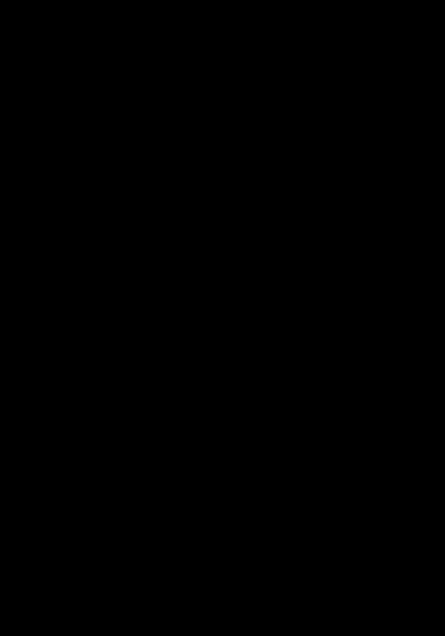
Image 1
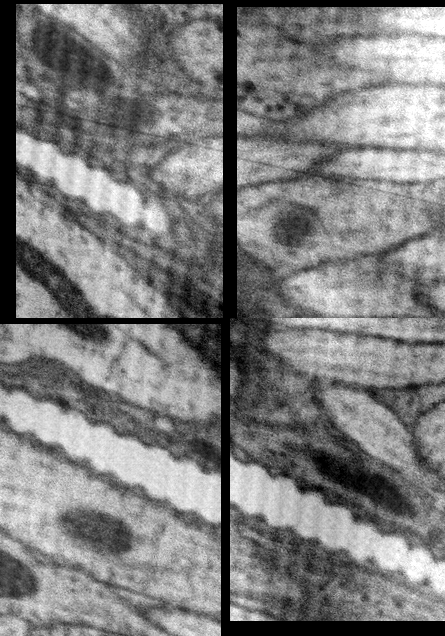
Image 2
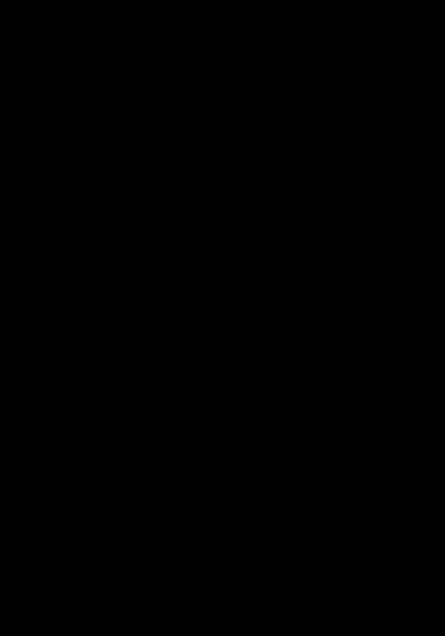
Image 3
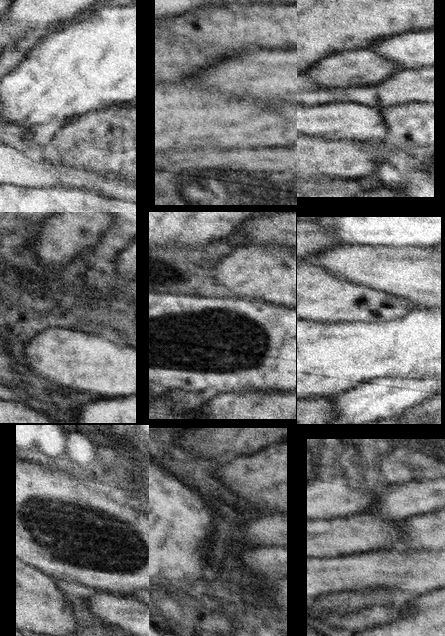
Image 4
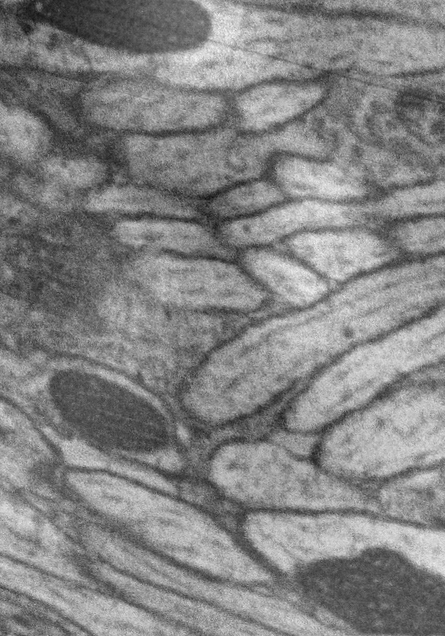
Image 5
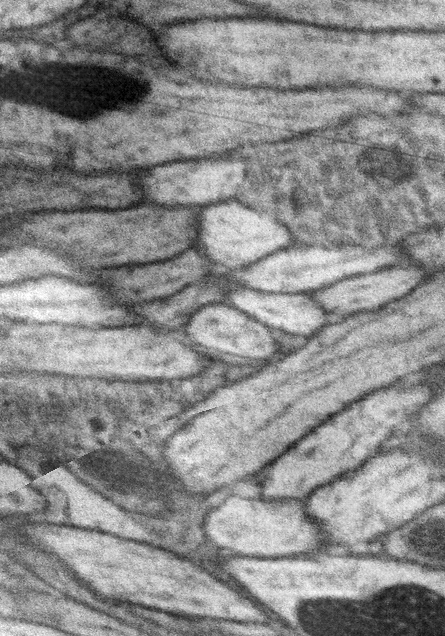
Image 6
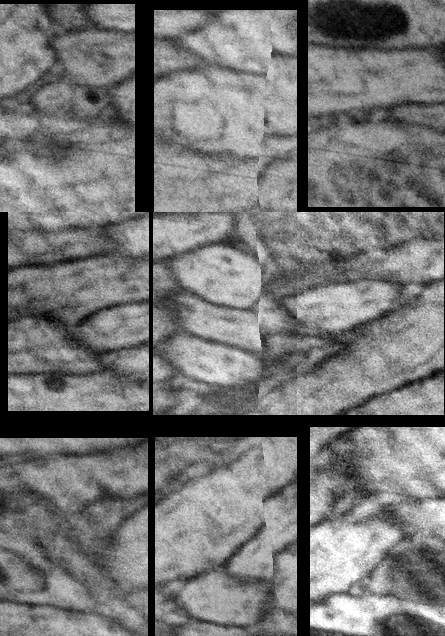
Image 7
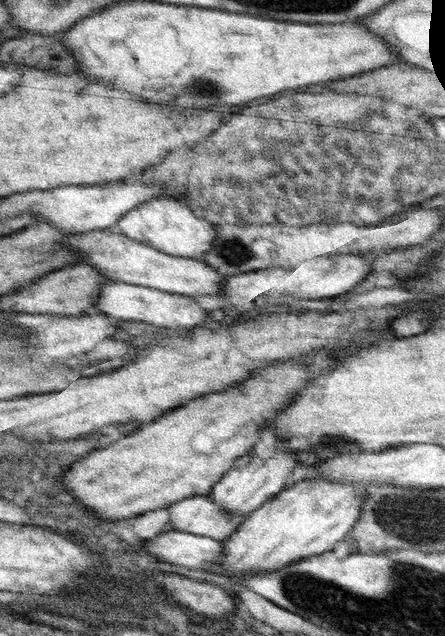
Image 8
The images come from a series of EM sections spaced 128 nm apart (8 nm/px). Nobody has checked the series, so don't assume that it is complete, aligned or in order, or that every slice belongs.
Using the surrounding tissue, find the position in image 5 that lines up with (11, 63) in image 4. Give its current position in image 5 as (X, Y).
(369, 398)

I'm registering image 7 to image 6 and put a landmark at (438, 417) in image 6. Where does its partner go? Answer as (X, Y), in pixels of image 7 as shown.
(425, 446)

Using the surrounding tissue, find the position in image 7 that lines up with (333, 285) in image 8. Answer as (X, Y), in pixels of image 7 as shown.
(331, 326)

